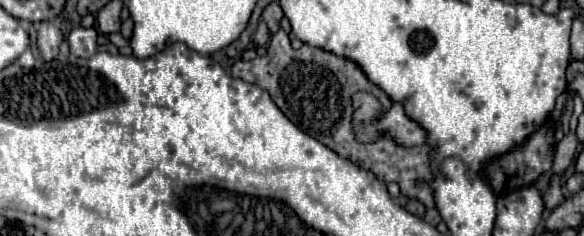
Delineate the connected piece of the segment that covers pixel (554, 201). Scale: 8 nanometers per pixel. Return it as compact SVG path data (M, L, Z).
M557 175L551 177L551 185L549 189L543 193L543 199L545 199L545 211L553 211L555 207L559 207L563 201L565 201L565 195L561 191L561 179Z

